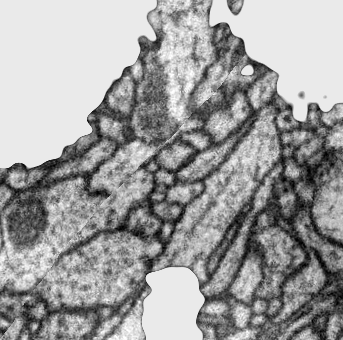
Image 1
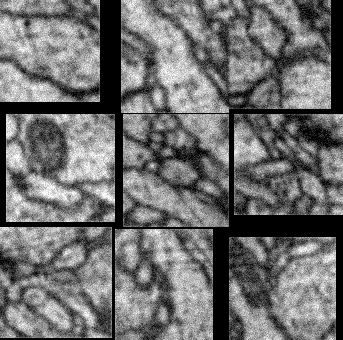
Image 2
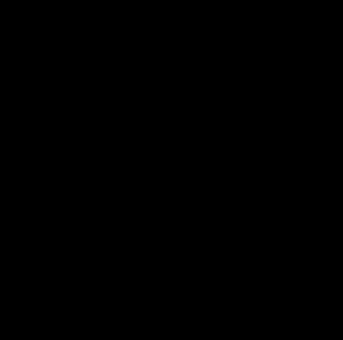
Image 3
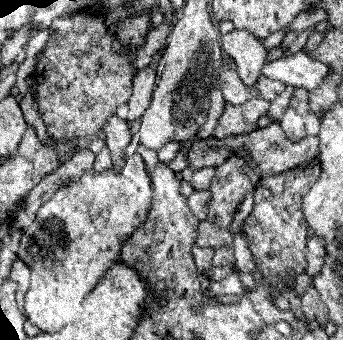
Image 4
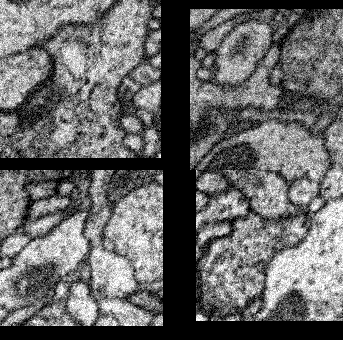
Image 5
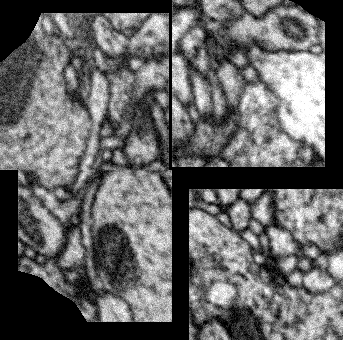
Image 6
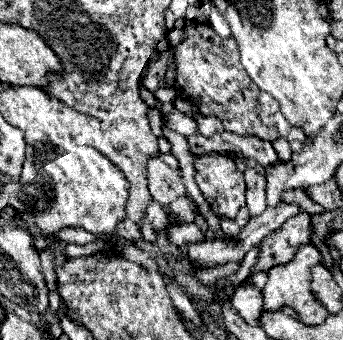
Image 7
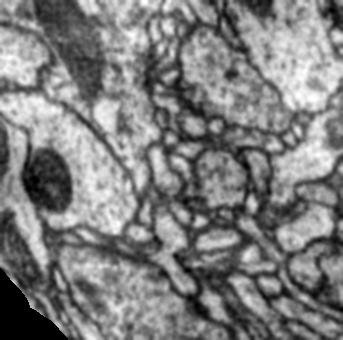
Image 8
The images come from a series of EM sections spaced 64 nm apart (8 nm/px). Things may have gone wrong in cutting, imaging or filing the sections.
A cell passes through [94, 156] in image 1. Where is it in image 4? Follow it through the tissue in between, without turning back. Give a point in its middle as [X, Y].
[102, 161]

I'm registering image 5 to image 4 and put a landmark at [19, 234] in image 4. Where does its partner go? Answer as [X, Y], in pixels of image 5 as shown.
[210, 147]

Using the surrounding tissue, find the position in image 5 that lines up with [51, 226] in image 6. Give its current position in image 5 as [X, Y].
[237, 80]

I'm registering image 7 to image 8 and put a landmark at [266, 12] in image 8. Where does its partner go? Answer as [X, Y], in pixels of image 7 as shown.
[259, 13]

